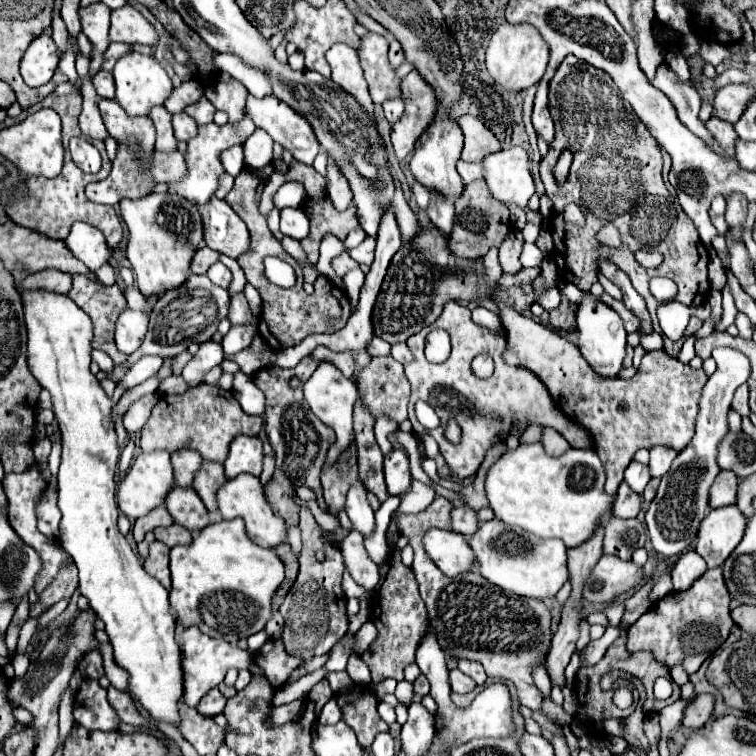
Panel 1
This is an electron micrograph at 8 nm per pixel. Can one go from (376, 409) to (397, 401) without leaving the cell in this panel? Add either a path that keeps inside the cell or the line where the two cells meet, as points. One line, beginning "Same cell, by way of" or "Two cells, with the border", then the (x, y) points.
Same cell, by way of (387, 403)

